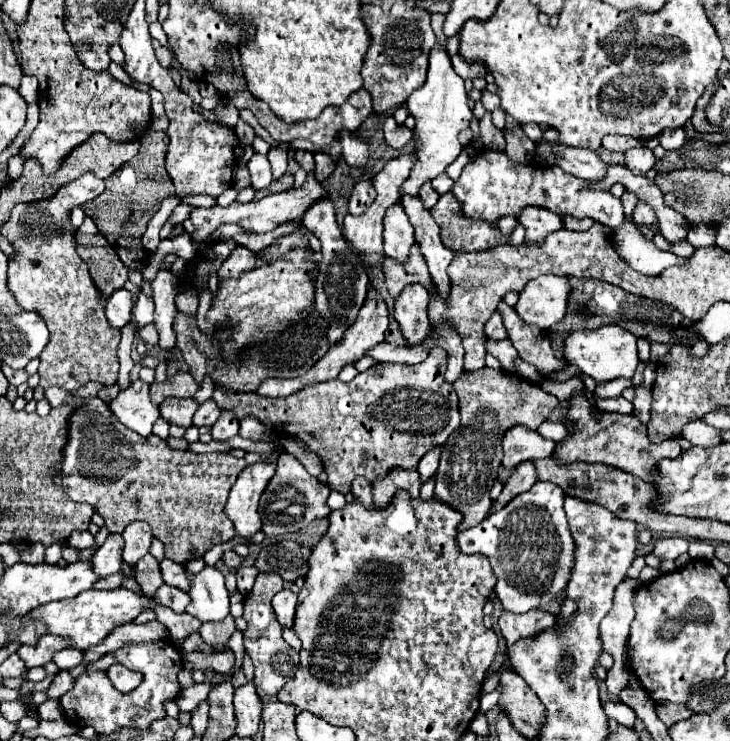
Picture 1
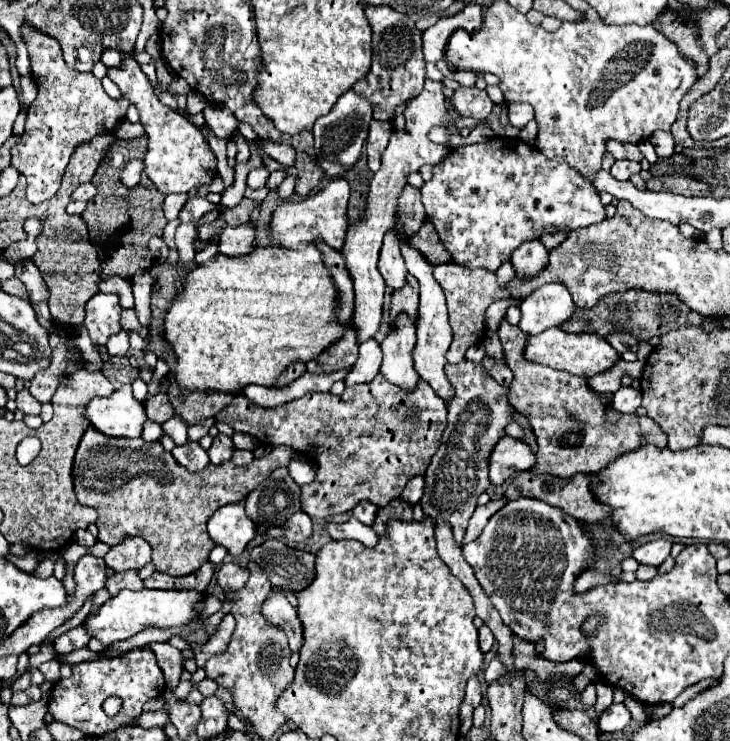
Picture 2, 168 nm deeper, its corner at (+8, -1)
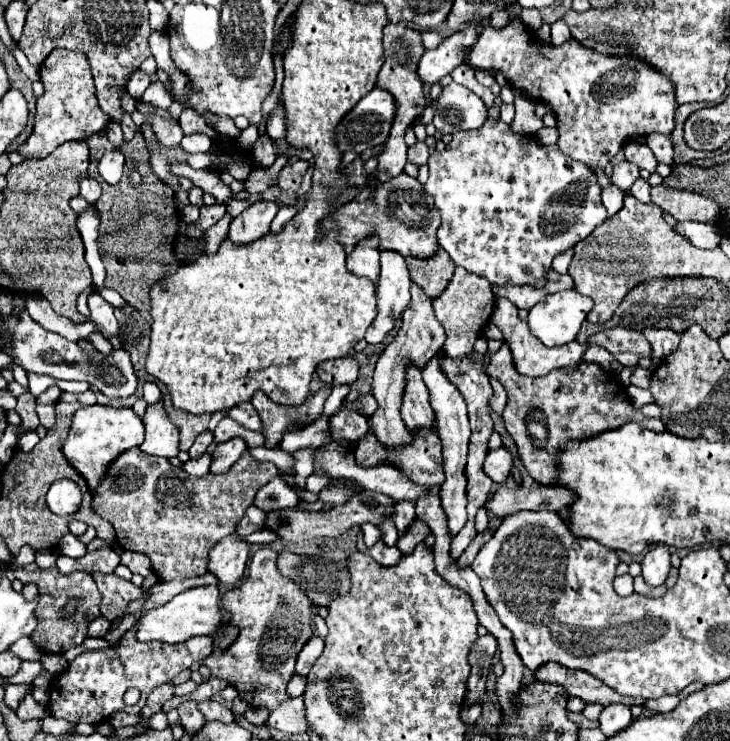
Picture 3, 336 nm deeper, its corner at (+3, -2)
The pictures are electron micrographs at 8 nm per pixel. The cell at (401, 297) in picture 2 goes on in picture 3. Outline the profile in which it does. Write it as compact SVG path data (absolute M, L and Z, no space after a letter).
M415 283L410 287L411 301L410 305L402 313L402 327L394 335L392 343L384 347L384 351L378 357L374 377L372 377L372 395L378 403L378 409L370 417L370 429L374 435L380 437L384 445L402 445L410 441L410 435L406 431L406 425L400 417L400 403L402 403L402 393L404 393L404 359L416 359L420 363L420 369L424 363L442 349L444 345L444 327L434 315L432 299Z

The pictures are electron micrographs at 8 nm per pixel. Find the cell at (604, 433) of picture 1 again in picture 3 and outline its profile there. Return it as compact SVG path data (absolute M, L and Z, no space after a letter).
M502 343L498 353L490 357L488 375L496 377L508 393L508 403L502 413L506 429L518 445L522 465L530 477L542 485L556 483L558 455L568 441L584 441L604 431L618 429L630 421L656 433L666 431L660 419L644 417L632 407L618 375L600 369L596 363L586 363L580 371L568 371L564 367L554 369L544 377L524 377L516 371L508 343Z

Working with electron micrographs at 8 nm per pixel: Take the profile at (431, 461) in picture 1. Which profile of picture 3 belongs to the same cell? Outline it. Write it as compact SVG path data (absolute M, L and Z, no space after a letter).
M396 501L394 503L392 521L396 523L396 529L400 531L400 535L406 531L408 523L412 523L412 519L416 517L414 509L416 509L416 501Z

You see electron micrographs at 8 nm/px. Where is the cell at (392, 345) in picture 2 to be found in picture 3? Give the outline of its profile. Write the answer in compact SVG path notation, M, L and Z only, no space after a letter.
M414 363L406 365L402 419L404 419L410 433L420 427L434 425L434 411L428 403L428 389L426 389L426 383L422 381L420 369Z

